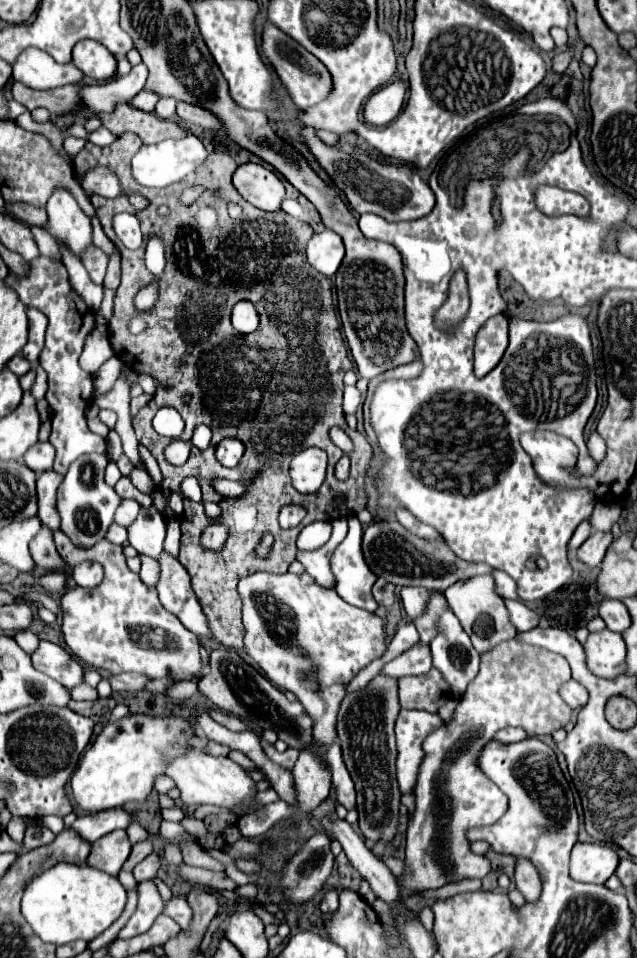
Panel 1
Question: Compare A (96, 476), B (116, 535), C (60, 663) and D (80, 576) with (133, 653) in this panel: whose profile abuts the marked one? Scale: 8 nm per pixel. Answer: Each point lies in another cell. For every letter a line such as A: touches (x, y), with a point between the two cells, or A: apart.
A: touches (75, 545)
B: touches (113, 542)
C: touches (77, 658)
D: touches (101, 578)

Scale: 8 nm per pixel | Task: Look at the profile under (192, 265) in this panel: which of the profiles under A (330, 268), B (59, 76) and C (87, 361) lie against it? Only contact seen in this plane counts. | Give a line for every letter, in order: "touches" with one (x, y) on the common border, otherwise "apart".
A: touches (311, 265)
B: apart
C: touches (111, 345)

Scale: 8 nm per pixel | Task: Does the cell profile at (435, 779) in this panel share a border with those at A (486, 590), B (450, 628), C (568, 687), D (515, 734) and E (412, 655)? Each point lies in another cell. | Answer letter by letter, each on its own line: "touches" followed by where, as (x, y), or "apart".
A: touches (498, 643)
B: touches (472, 679)
C: touches (563, 699)
D: touches (513, 726)
E: apart

